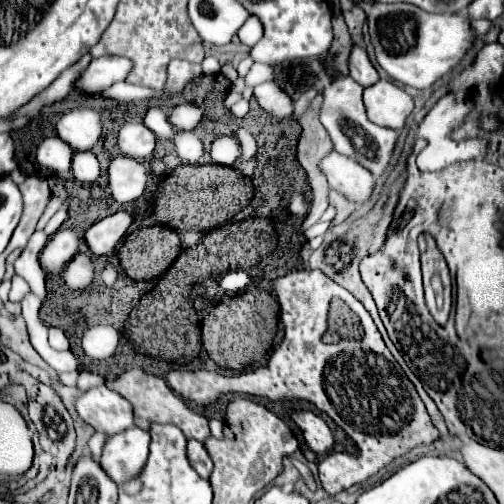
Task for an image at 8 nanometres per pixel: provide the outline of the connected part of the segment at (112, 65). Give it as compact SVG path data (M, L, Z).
M104 55L104 57L92 59L88 69L76 81L76 87L86 93L98 93L118 81L126 81L130 69L132 69L132 61L126 57Z

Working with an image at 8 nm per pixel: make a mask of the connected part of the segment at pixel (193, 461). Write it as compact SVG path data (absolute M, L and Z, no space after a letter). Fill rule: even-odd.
M188 441L188 457L190 457L190 465L194 465L196 473L202 477L202 479L208 479L210 473L212 473L212 459L210 455L206 453L204 445L200 441Z

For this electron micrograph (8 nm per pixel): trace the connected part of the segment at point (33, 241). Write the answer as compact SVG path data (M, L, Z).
M36 231L36 233L30 237L30 241L28 241L26 249L22 251L22 255L14 261L14 271L16 271L16 275L20 275L22 279L26 279L26 281L30 283L30 289L32 289L42 301L46 299L46 287L44 287L46 273L44 273L44 269L40 267L38 257L40 257L44 245L46 245L46 239L48 239L48 235L46 235L44 231Z

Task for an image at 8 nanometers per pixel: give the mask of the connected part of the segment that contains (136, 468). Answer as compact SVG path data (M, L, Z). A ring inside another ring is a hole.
M130 427L114 437L108 437L100 455L100 465L106 475L116 483L124 485L130 477L138 477L148 459L150 433L138 427Z

